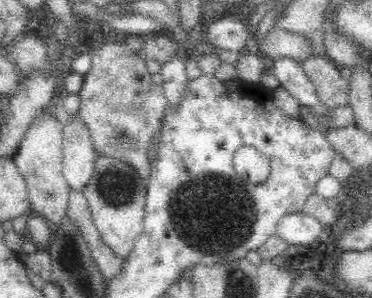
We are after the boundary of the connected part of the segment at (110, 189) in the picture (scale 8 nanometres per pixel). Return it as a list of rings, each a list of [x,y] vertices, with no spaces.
[[[96,154],[92,176],[83,188],[84,196],[100,233],[102,242],[118,258],[126,258],[134,246],[134,240],[142,232],[147,199],[148,179],[143,179],[138,171],[121,158],[107,154]]]

